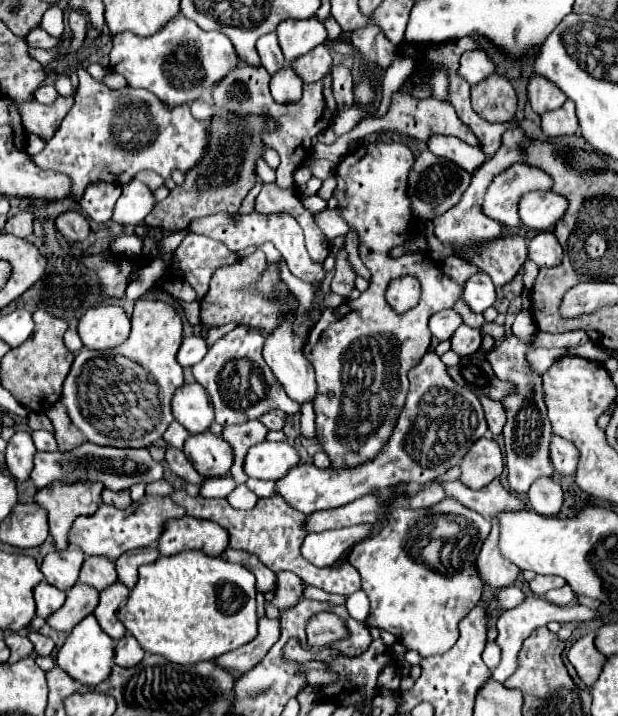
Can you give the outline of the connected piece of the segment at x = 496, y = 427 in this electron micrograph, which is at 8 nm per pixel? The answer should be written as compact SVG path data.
M480 398L484 412L486 412L486 422L488 422L488 430L498 436L506 424L506 414L504 414L504 404L496 402L492 398Z

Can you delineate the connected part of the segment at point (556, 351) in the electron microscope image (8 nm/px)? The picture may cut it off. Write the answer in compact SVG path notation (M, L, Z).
M536 348L528 352L528 368L536 374L544 374L554 360L562 358L566 354L564 348Z

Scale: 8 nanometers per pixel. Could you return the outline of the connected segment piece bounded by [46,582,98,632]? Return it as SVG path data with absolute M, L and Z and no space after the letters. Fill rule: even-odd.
M78 582L66 592L64 606L60 610L56 610L54 614L50 614L50 618L46 622L54 630L70 632L82 618L92 614L96 606L98 606L98 590Z

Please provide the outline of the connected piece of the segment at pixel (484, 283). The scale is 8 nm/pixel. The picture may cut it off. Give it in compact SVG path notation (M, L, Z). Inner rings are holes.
M476 272L464 286L464 294L462 294L464 302L468 304L468 308L476 314L484 312L488 306L494 304L496 300L496 292L494 292L494 284L488 278L488 274L484 272Z

